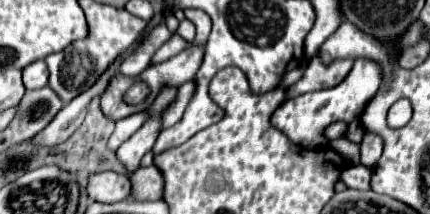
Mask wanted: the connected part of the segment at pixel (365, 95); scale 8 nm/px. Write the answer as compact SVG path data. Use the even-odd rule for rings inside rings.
M358 59L354 61L354 67L346 75L346 79L324 91L314 91L314 93L304 93L294 99L286 99L274 113L272 113L272 125L280 129L292 143L304 147L304 149L324 149L328 145L328 139L324 137L324 129L336 121L352 123L362 115L362 109L366 103L374 97L374 93L380 87L382 79L382 69L368 61L368 59Z

